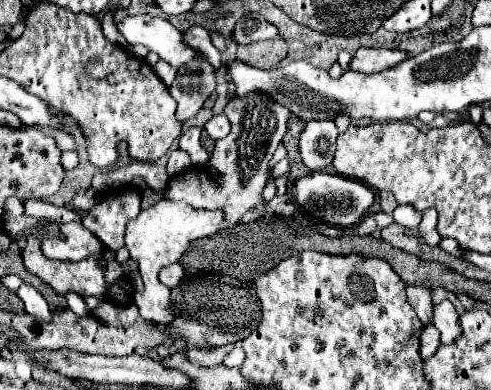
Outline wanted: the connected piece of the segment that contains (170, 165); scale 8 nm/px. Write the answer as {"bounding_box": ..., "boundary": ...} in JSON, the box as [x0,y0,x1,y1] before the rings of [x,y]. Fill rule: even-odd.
{"bounding_box":[166,149,192,177],"boundary":[[[176,149],[176,151],[170,153],[170,159],[168,159],[168,163],[166,163],[166,173],[168,173],[168,177],[178,175],[178,173],[182,173],[182,171],[188,169],[188,167],[192,167],[192,163],[190,163],[190,155],[188,155],[186,151]]]}

